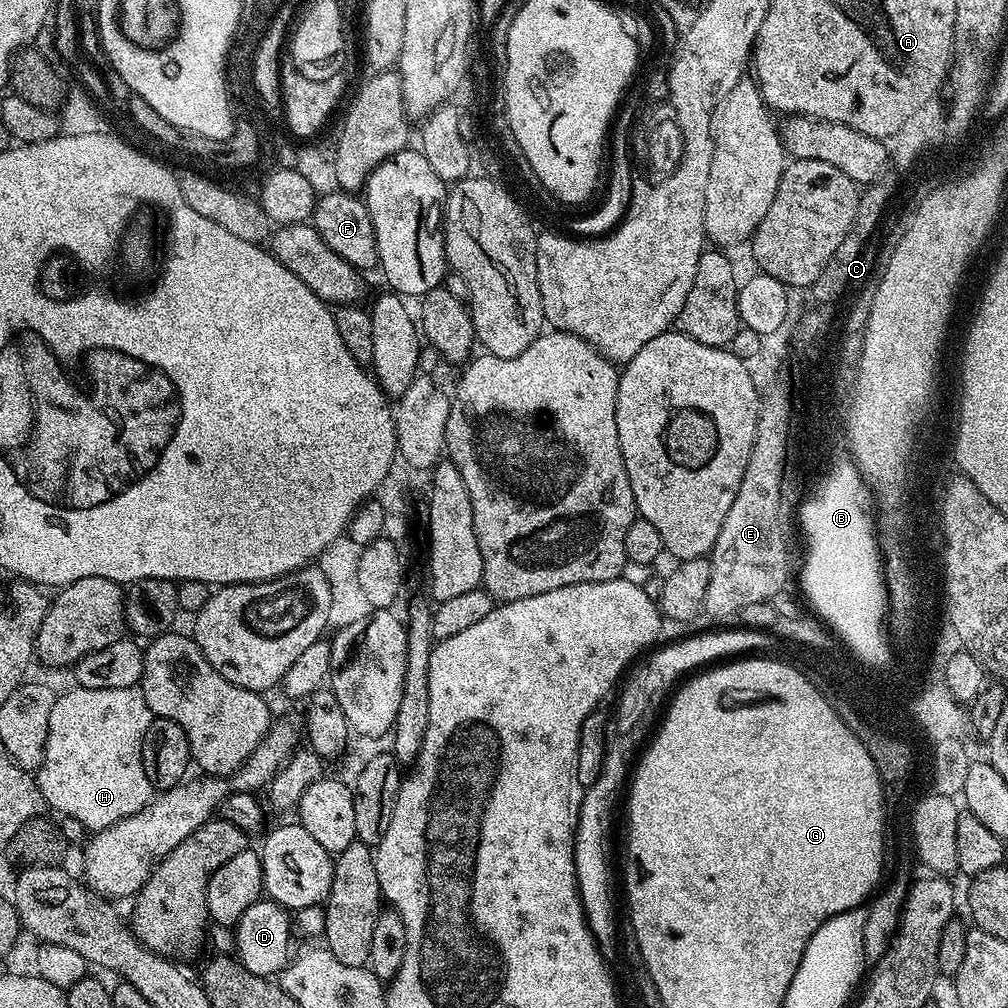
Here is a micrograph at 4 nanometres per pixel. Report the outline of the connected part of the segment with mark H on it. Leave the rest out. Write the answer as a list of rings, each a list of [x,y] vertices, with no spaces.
[[[72,686],[69,692],[60,692],[56,697],[52,711],[50,712],[49,734],[46,738],[45,758],[40,768],[35,773],[36,784],[40,788],[43,796],[43,803],[48,808],[52,807],[54,811],[60,812],[61,817],[69,816],[70,818],[78,818],[78,822],[82,822],[85,829],[99,830],[101,828],[109,828],[114,826],[114,822],[118,822],[122,818],[130,818],[138,810],[142,810],[152,801],[154,789],[150,778],[144,769],[144,759],[142,758],[142,742],[146,738],[146,730],[153,720],[152,706],[146,702],[146,698],[140,692],[139,687],[123,688],[122,690],[90,690],[89,688],[81,688]]]

